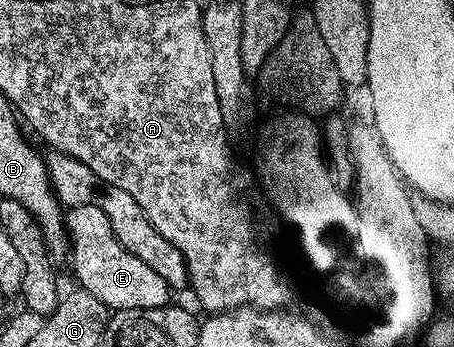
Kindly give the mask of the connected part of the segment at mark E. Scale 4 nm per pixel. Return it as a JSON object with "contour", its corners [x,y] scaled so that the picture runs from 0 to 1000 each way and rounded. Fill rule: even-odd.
{"contour":[[[170,591],[143,614],[152,686],[152,755],[165,772],[172,830],[211,856],[238,893],[344,890],[379,865],[377,824],[302,735],[284,735],[253,683],[240,620],[211,591]]]}

